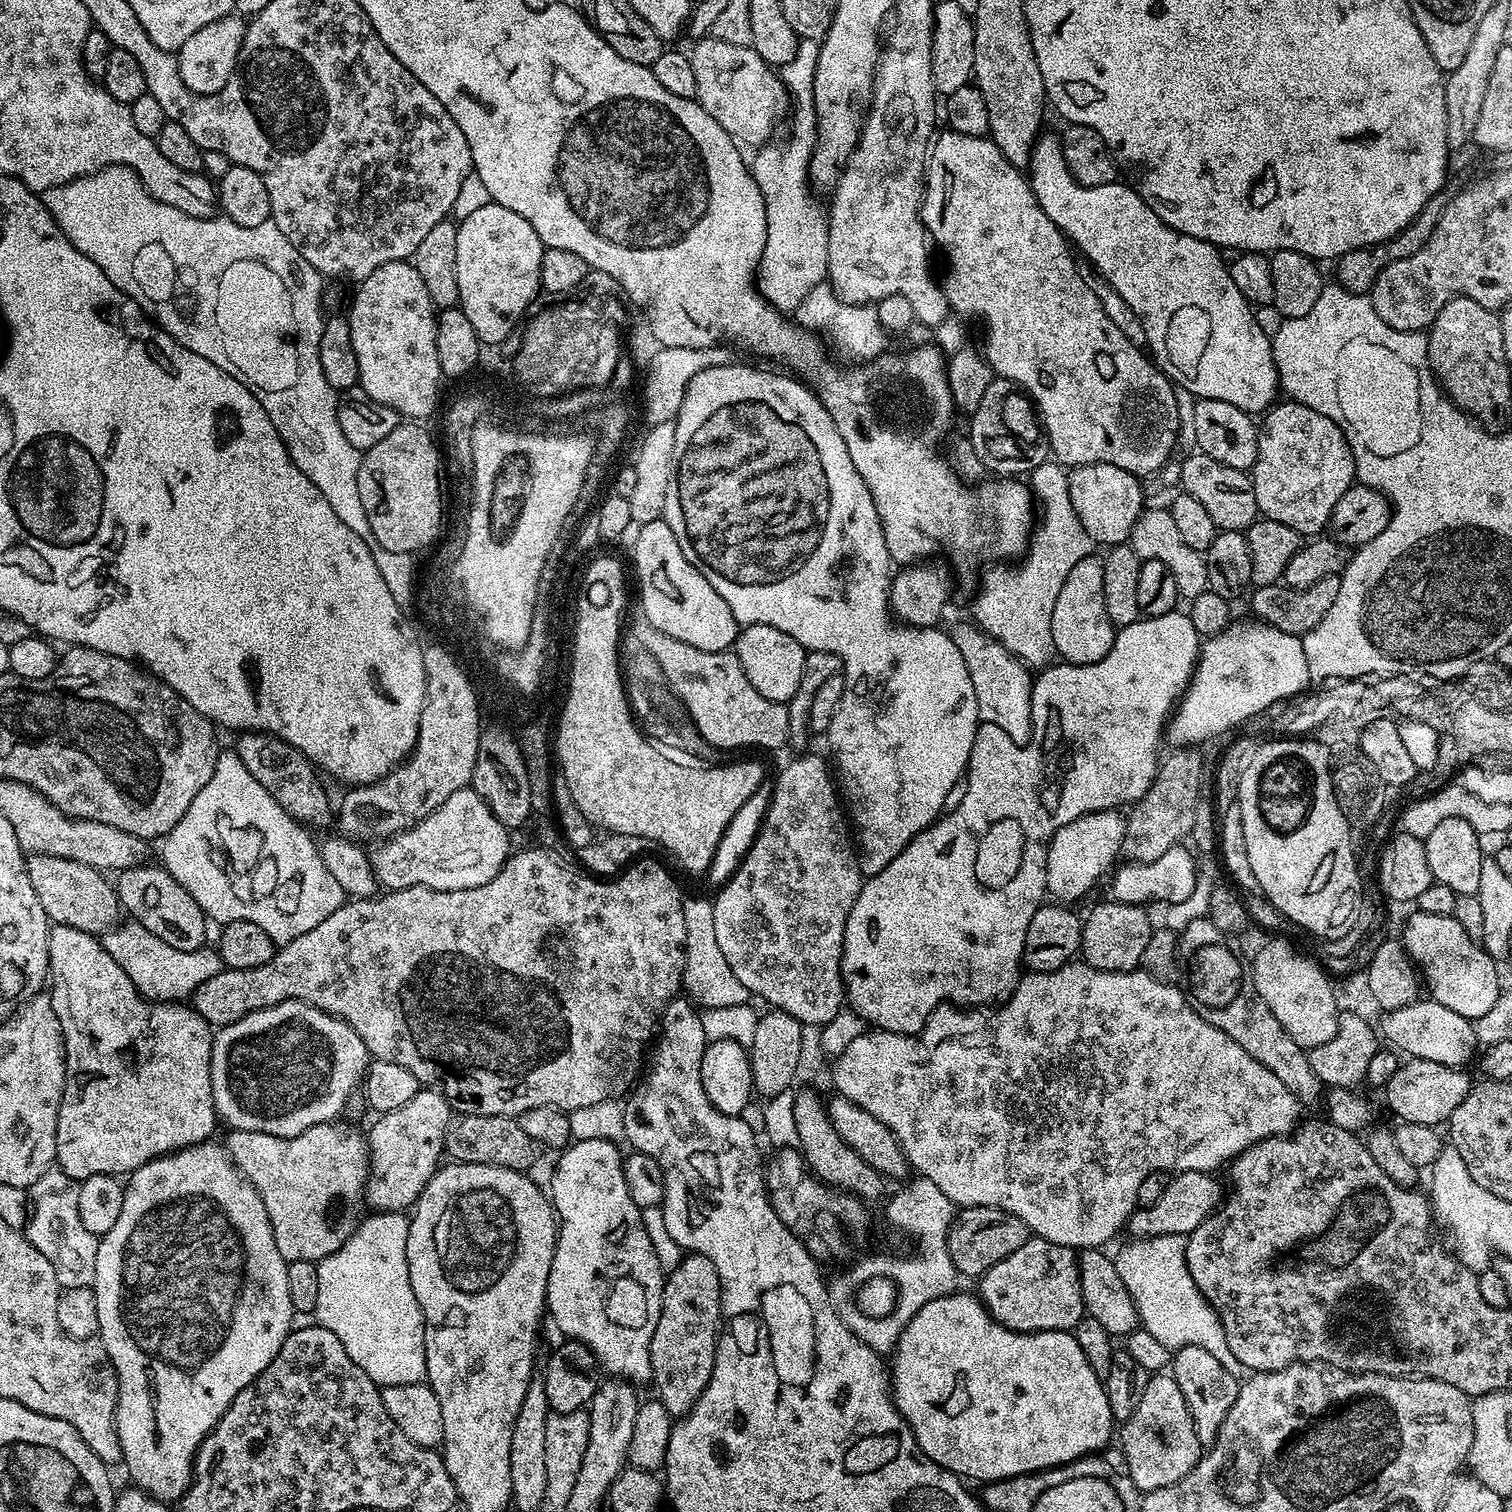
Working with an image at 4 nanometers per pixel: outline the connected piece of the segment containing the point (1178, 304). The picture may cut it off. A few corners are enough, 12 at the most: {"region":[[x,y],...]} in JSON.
{"region":[[1037,137],[1036,204],[1192,398],[1273,407],[1272,341],[1215,244]]}

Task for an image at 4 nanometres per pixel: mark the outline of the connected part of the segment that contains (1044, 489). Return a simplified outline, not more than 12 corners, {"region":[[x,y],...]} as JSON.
{"region":[[1037,464],[1038,523],[991,565],[975,625],[1032,670],[1056,652],[1054,602],[1094,552],[1068,472]]}

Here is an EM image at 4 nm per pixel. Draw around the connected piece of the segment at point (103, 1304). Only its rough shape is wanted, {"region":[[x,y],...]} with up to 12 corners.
{"region":[[216,1142],[127,1177],[98,1339],[135,1487],[293,1331],[288,1261]]}

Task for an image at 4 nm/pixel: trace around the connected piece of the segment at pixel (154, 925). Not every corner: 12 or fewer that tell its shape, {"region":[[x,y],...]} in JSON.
{"region":[[163,866],[115,877],[125,913],[174,950],[205,947],[209,925]]}

